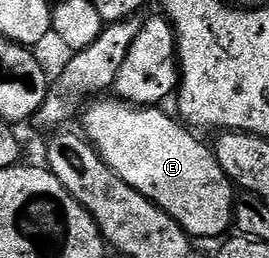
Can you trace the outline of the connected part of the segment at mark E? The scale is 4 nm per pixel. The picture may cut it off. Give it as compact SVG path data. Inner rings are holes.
M103 100L92 101L86 107L88 110L87 115L85 115L86 110L82 115L82 118L84 117L84 128L82 127L82 129L91 145L95 147L99 157L107 163L107 167L121 180L125 180L125 184L129 184L137 192L141 192L141 196L145 196L156 206L160 206L192 239L219 237L222 239L228 233L226 230L230 231L233 226L237 190L221 168L212 147L198 142L194 138L196 135L182 121L162 114L162 109L140 108L118 100L99 101Z

